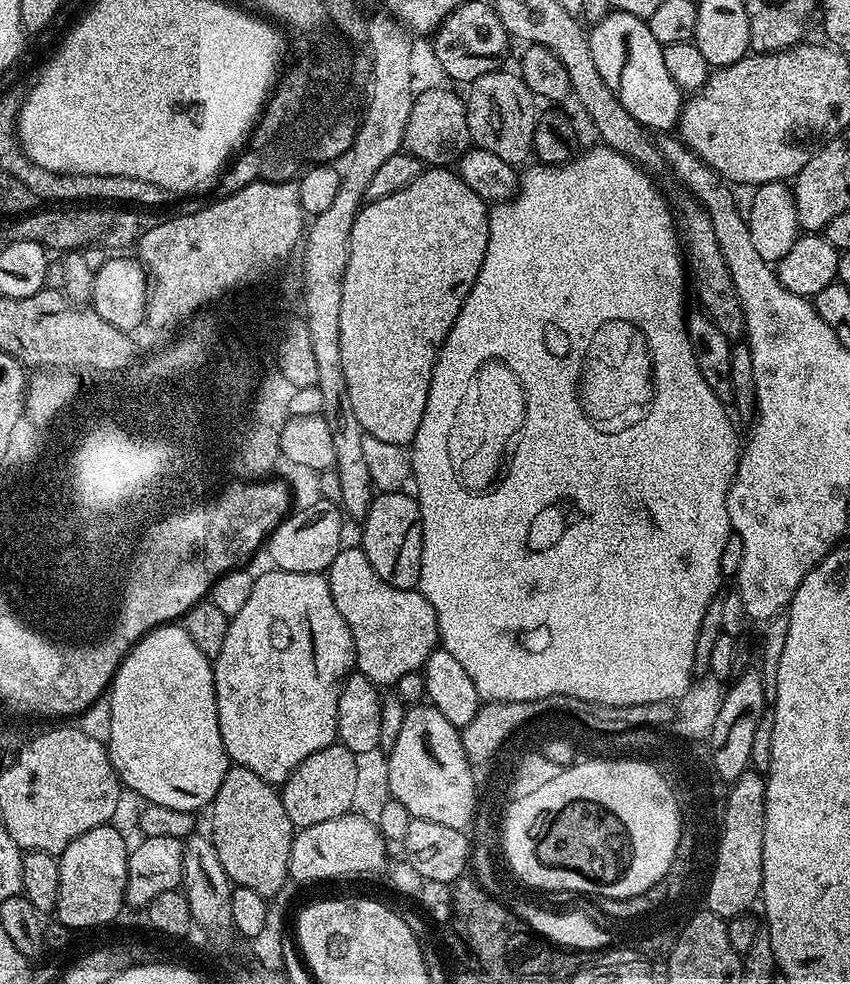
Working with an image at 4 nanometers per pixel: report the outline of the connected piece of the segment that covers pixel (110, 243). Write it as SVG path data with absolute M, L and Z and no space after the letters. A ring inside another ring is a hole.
M76 206L73 212L40 212L32 210L19 218L4 232L4 240L11 242L38 242L45 249L57 248L60 254L69 250L85 250L88 248L103 248L105 250L128 250L135 245L146 230L153 226L153 217L147 216L147 211L133 210L128 206Z

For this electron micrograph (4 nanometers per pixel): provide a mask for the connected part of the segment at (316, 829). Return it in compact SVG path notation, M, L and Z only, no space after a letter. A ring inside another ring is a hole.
M349 814L330 818L330 822L318 822L318 826L301 828L293 835L288 875L293 881L340 880L351 872L380 872L384 868L386 841L377 821L364 816Z

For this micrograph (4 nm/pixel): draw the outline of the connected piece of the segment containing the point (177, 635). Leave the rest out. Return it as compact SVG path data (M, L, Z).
M169 622L159 628L152 629L147 636L143 636L138 643L131 648L131 651L120 663L120 669L116 671L110 685L110 695L107 697L110 706L110 734L106 737L106 747L108 757L114 766L116 775L120 778L120 783L125 789L137 792L141 796L141 801L158 806L166 806L170 810L182 810L183 812L199 813L199 808L207 809L212 800L218 794L222 782L226 778L230 761L228 752L222 742L222 734L218 726L218 714L216 713L216 691L212 681L212 664L210 660L202 654L201 650L190 640L190 635L179 623Z

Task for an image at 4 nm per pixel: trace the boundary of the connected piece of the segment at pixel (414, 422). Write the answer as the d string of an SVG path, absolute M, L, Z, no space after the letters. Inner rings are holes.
M428 166L421 170L415 178L402 190L394 190L394 194L386 194L386 198L368 200L354 218L354 226L350 230L350 250L348 261L344 267L342 278L342 310L338 318L340 341L342 342L342 374L346 374L346 394L350 394L350 406L354 406L354 418L364 427L365 433L382 442L411 445L414 434L418 434L418 422L422 422L422 414L426 410L426 398L432 381L432 371L444 345L446 334L450 334L450 326L458 318L474 282L478 278L478 270L482 270L482 262L486 258L488 245L488 213L489 205L451 167Z

